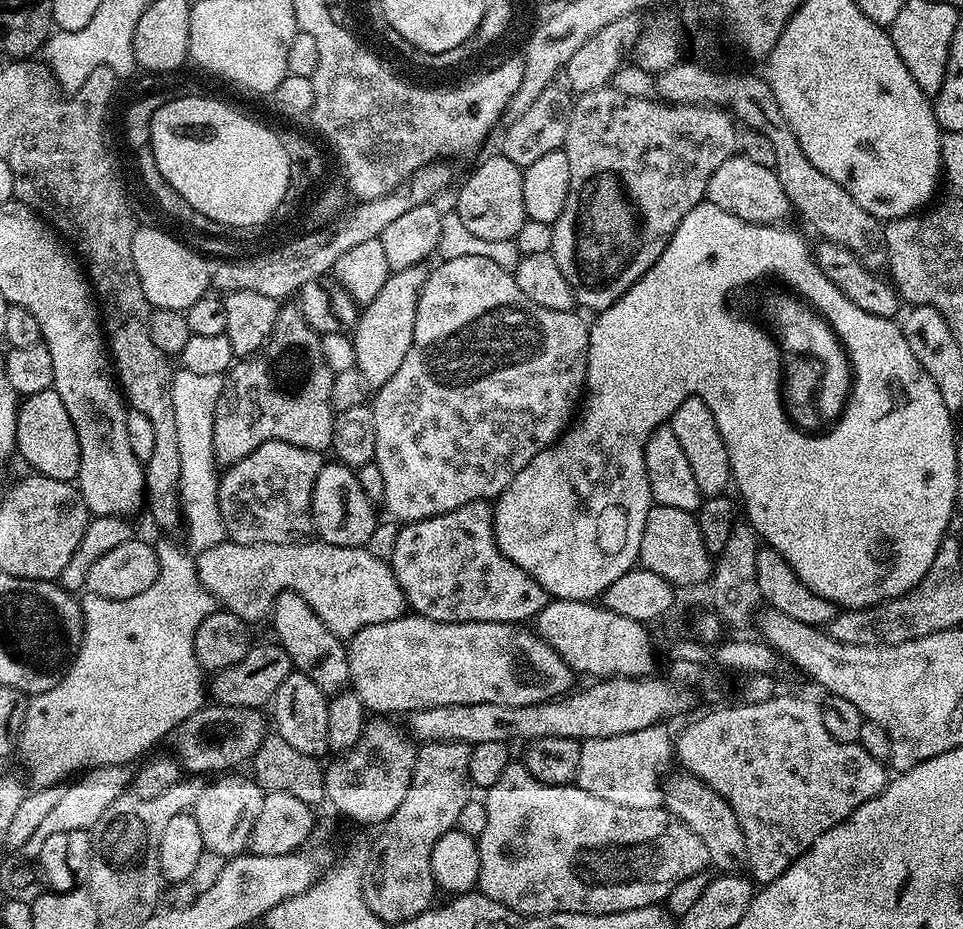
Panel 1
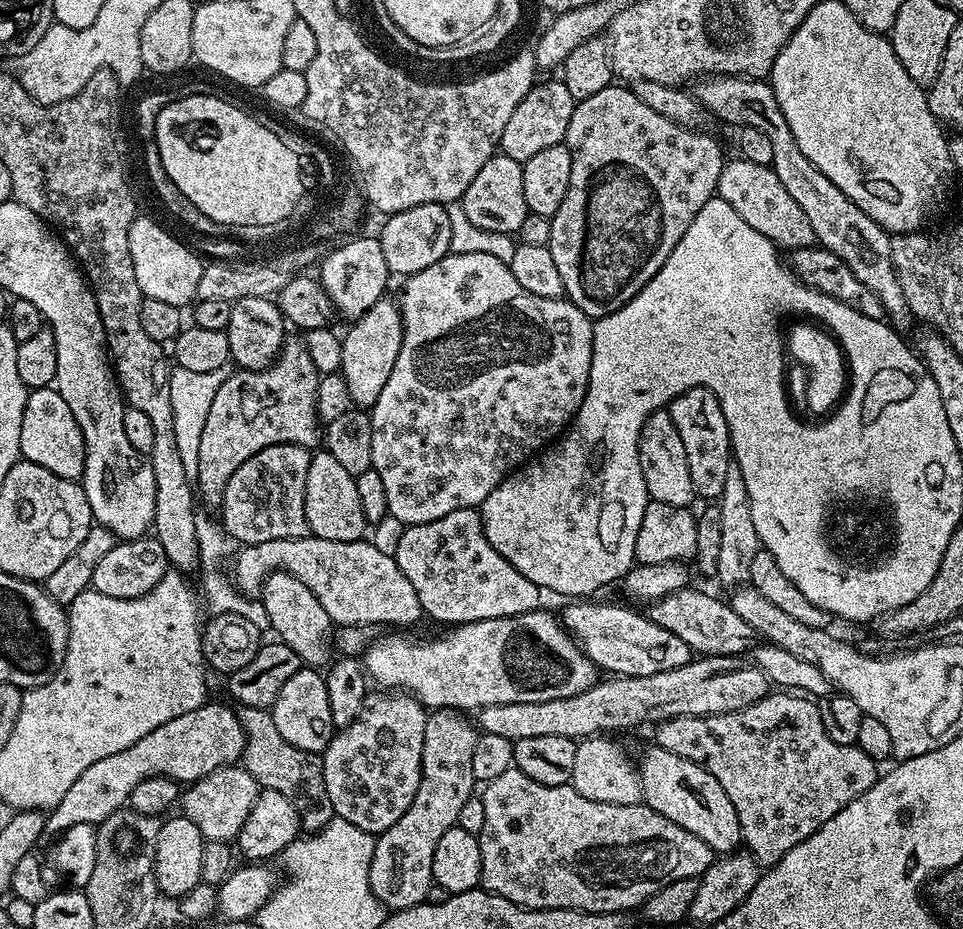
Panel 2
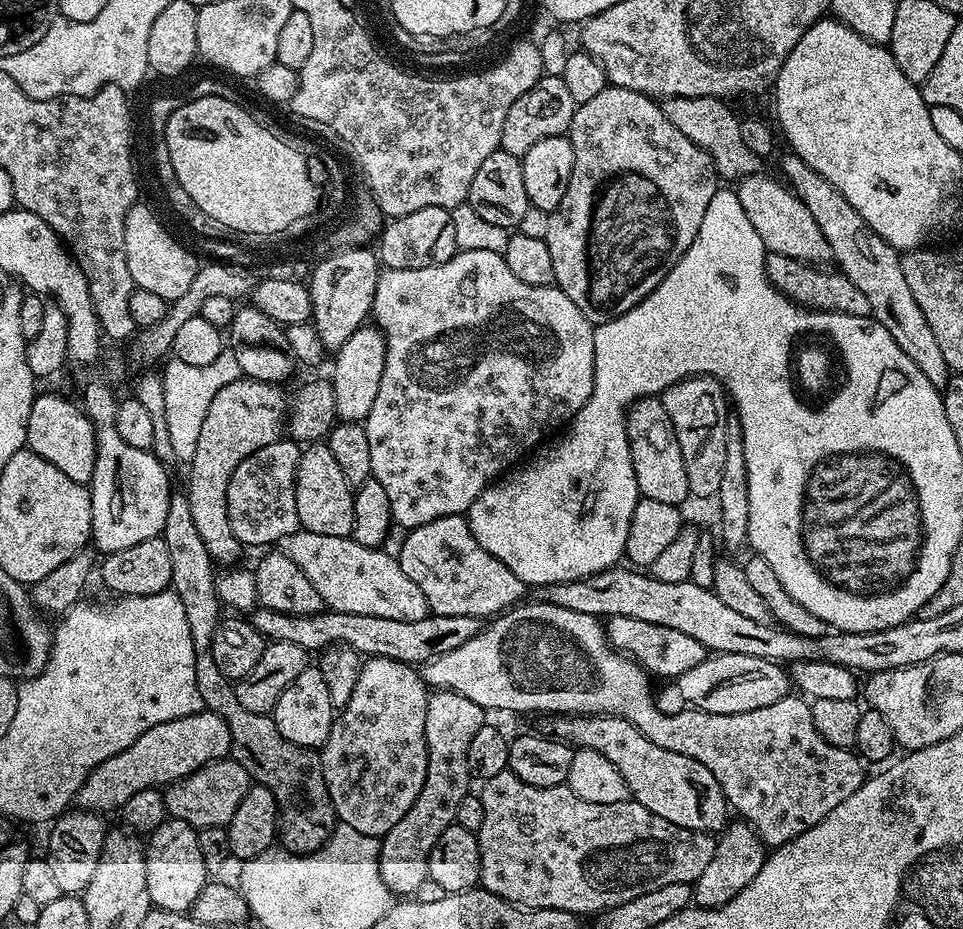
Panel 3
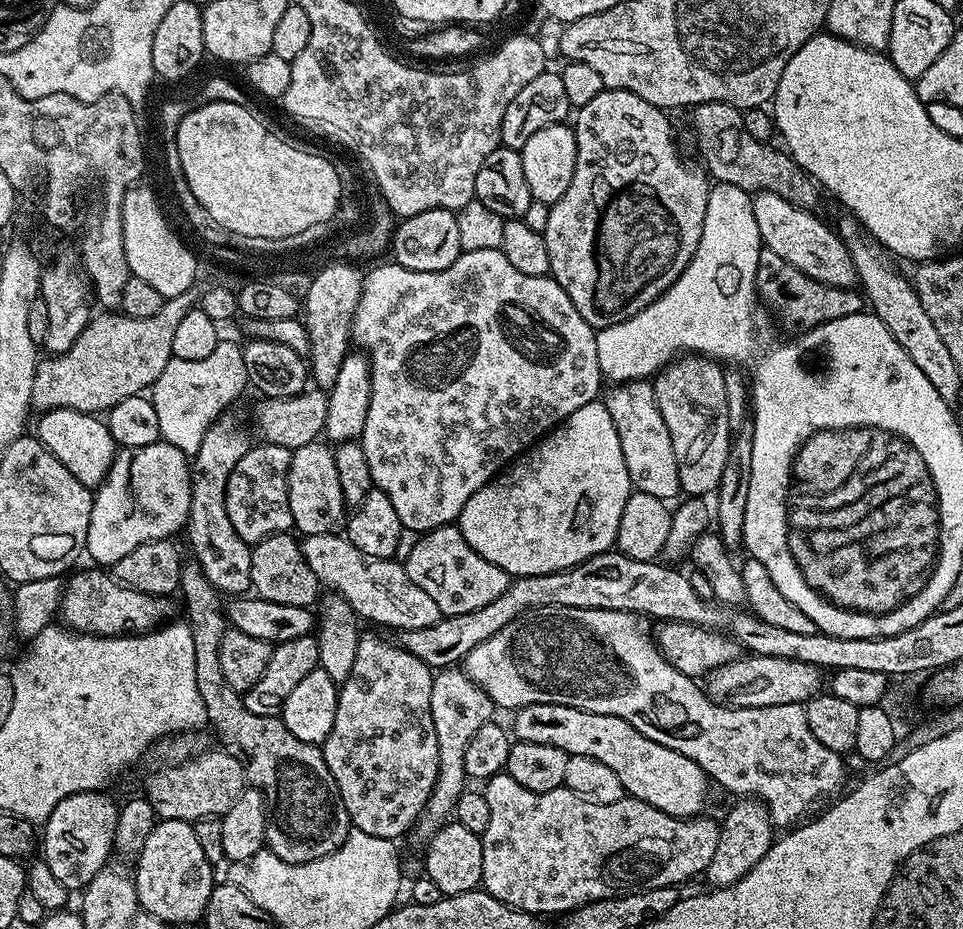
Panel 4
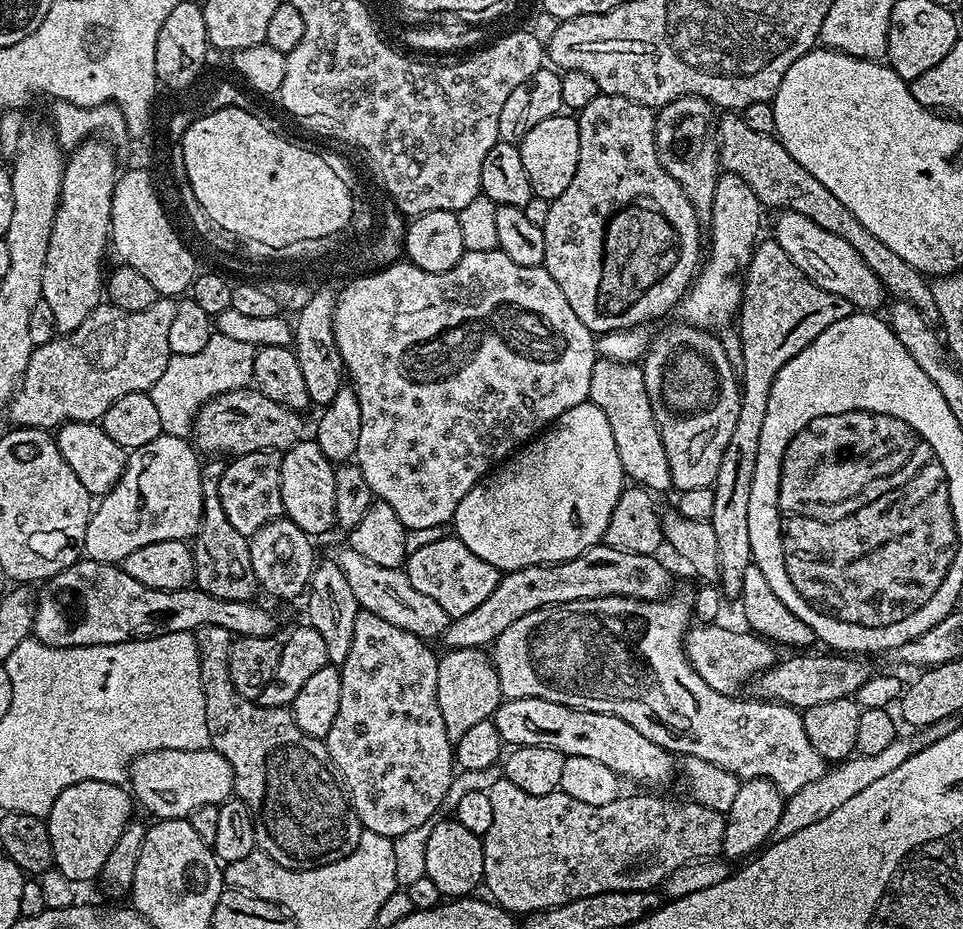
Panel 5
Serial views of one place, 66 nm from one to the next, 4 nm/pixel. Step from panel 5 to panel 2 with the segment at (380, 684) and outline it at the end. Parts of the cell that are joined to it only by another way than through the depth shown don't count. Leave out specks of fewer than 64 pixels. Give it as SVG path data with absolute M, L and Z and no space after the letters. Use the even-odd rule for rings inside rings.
M372 690L364 697L364 705L354 722L337 731L322 753L326 794L330 794L332 811L354 822L358 830L379 834L390 830L414 802L422 774L422 746L429 713L415 696L399 690Z

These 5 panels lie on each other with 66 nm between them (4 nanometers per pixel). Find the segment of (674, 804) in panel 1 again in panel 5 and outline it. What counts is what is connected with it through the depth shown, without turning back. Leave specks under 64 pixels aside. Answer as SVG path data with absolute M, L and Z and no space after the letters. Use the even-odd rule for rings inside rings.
M520 698L501 701L493 720L505 745L512 748L522 745L546 746L547 748L558 749L564 756L594 758L604 766L610 767L610 770L614 770L616 775L623 779L630 778L634 782L648 786L664 786L674 774L675 757L665 748L650 741L645 735L639 734L634 726L623 721L622 718L618 718L617 715L562 706L561 703L550 702L549 699Z

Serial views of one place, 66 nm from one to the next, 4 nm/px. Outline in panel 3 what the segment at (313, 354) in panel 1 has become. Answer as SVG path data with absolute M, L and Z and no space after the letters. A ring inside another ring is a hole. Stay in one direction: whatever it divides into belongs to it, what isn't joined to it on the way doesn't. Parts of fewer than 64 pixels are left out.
M241 378L218 390L214 402L210 402L210 410L206 410L194 458L187 465L186 495L194 526L198 526L202 543L217 565L234 563L242 551L240 540L234 538L234 530L230 530L226 510L226 490L230 486L230 478L240 463L254 454L254 450L262 450L262 446L270 446L270 442L281 439L290 407L289 397L284 397L284 390L279 384Z

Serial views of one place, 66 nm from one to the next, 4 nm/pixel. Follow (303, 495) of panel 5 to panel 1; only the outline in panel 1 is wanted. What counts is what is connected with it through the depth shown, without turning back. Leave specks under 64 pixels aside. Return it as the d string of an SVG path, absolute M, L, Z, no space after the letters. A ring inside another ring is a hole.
M339 462L321 463L318 478L314 478L312 491L312 526L317 536L325 544L363 548L367 545L370 534L374 534L378 517L377 505L366 498L366 490L358 482L355 471Z

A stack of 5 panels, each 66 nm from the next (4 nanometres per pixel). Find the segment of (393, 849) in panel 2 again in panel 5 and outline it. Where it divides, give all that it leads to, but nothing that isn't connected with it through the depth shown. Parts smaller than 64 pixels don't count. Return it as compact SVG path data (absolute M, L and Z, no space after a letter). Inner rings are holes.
M454 648L443 653L438 659L438 710L442 710L442 722L446 726L446 734L454 742L475 726L477 722L491 720L498 710L502 697L500 695L500 683L496 668L492 665L491 655L484 648Z

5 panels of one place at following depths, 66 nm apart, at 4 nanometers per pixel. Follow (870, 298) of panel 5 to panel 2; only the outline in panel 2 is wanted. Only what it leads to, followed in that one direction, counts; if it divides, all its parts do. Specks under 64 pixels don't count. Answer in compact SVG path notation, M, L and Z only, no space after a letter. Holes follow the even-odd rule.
M739 158L729 159L718 178L716 196L730 202L738 218L758 230L758 234L770 238L777 249L811 248L816 244L814 226L810 226L806 214L799 208L798 202L790 198L771 166L758 166L758 162L746 162Z

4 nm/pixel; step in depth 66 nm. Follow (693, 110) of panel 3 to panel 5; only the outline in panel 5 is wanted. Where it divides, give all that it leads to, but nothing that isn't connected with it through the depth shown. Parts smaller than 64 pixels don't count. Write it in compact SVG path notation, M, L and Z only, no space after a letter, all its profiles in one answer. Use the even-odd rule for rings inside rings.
M728 110L716 121L716 142L720 146L720 166L724 172L734 174L754 190L754 194L760 199L761 205L765 209L776 208L780 212L793 212L803 214L805 218L810 218L810 222L818 222L822 230L830 230L830 234L838 234L845 242L850 242L858 254L862 254L862 262L874 270L874 274L880 280L880 285L884 287L885 293L895 301L902 300L914 306L922 318L933 322L939 321L938 306L934 306L934 294L930 285L929 277L924 273L914 270L906 258L898 258L890 246L882 246L854 214L810 170L805 170L803 166L798 166L794 158L790 158L790 150L776 139L775 135L767 136L758 134L758 130L750 130L746 126L743 115L735 111Z

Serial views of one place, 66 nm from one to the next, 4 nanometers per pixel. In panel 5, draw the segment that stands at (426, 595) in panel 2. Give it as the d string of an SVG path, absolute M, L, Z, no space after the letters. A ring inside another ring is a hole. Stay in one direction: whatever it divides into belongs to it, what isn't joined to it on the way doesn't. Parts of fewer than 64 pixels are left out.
M448 534L441 540L432 540L421 548L413 547L406 561L406 571L410 578L410 586L421 594L426 594L446 610L449 618L462 614L470 614L481 602L486 602L490 594L494 594L494 586L498 586L502 573L490 562L482 562L478 554L474 554L454 534Z

